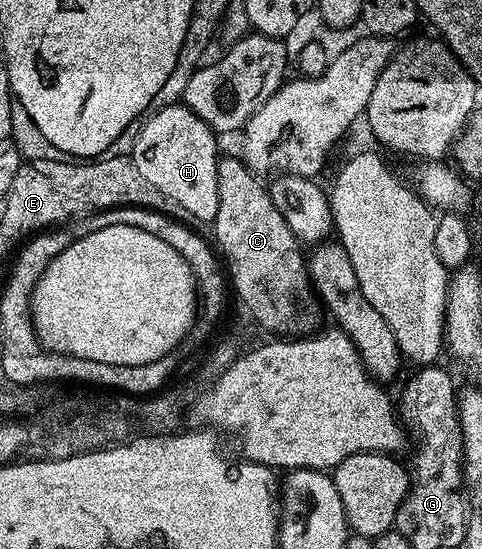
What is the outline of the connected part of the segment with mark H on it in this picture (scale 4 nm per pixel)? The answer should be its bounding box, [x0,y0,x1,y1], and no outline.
[131,104,218,223]

